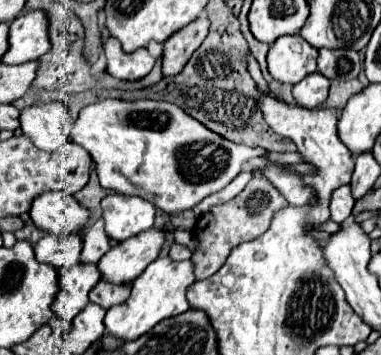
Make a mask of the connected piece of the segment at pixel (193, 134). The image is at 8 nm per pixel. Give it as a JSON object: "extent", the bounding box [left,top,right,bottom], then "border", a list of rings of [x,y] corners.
{"extent":[71,100,261,212],"border":[[[99,100],[85,106],[75,120],[71,140],[83,146],[93,162],[103,188],[153,202],[163,212],[193,208],[205,196],[225,188],[243,164],[261,156],[261,148],[227,142],[195,122],[179,106],[157,100]]]}

